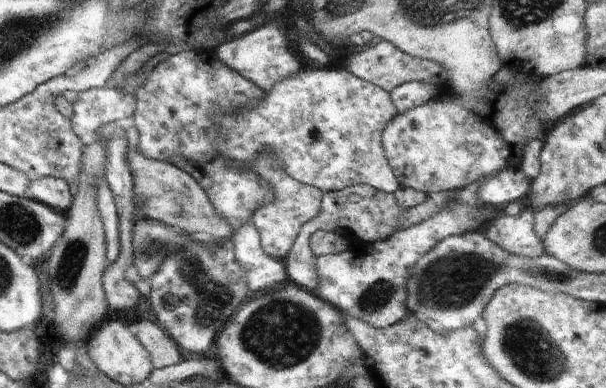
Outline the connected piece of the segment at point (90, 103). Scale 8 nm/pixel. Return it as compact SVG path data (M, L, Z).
M108 85L78 91L72 105L74 116L70 121L74 133L80 138L86 131L96 132L104 124L131 117L135 98Z

